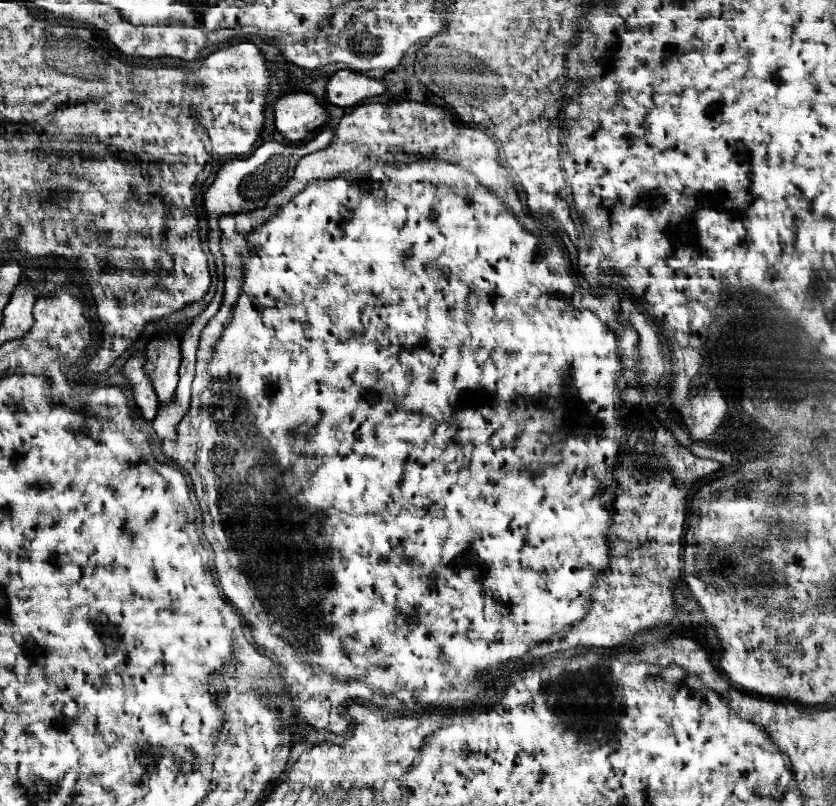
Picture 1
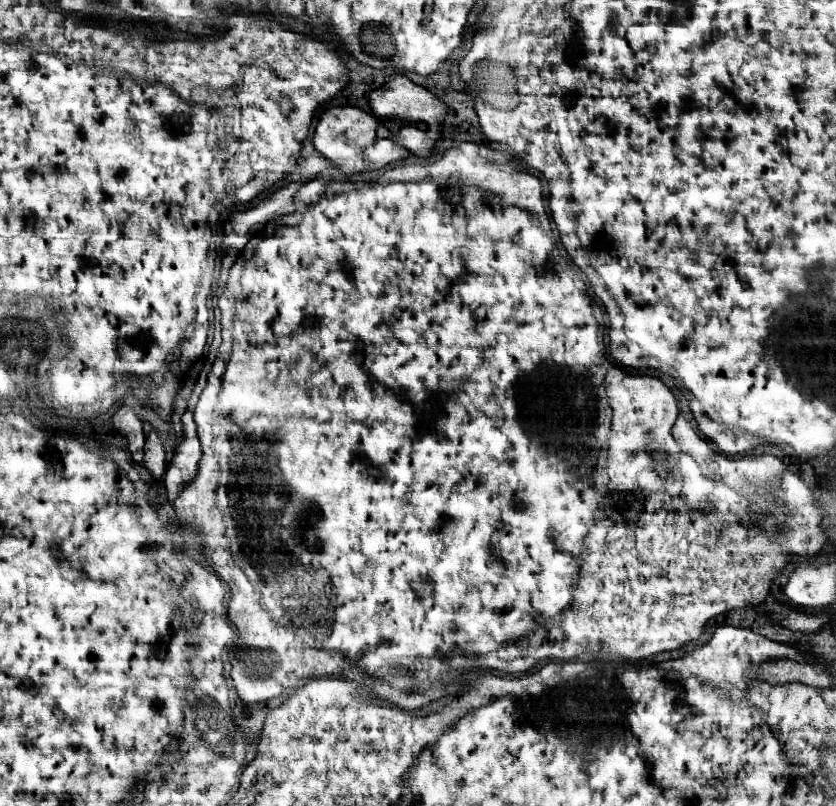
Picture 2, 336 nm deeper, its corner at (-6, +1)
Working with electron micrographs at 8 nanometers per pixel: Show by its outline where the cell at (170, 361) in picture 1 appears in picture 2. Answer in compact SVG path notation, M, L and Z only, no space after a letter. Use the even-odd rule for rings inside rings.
M144 423L144 433L146 433L146 443L144 443L144 465L150 471L154 479L160 479L164 475L166 463L164 463L164 449L162 449L162 439L154 433L150 423Z

